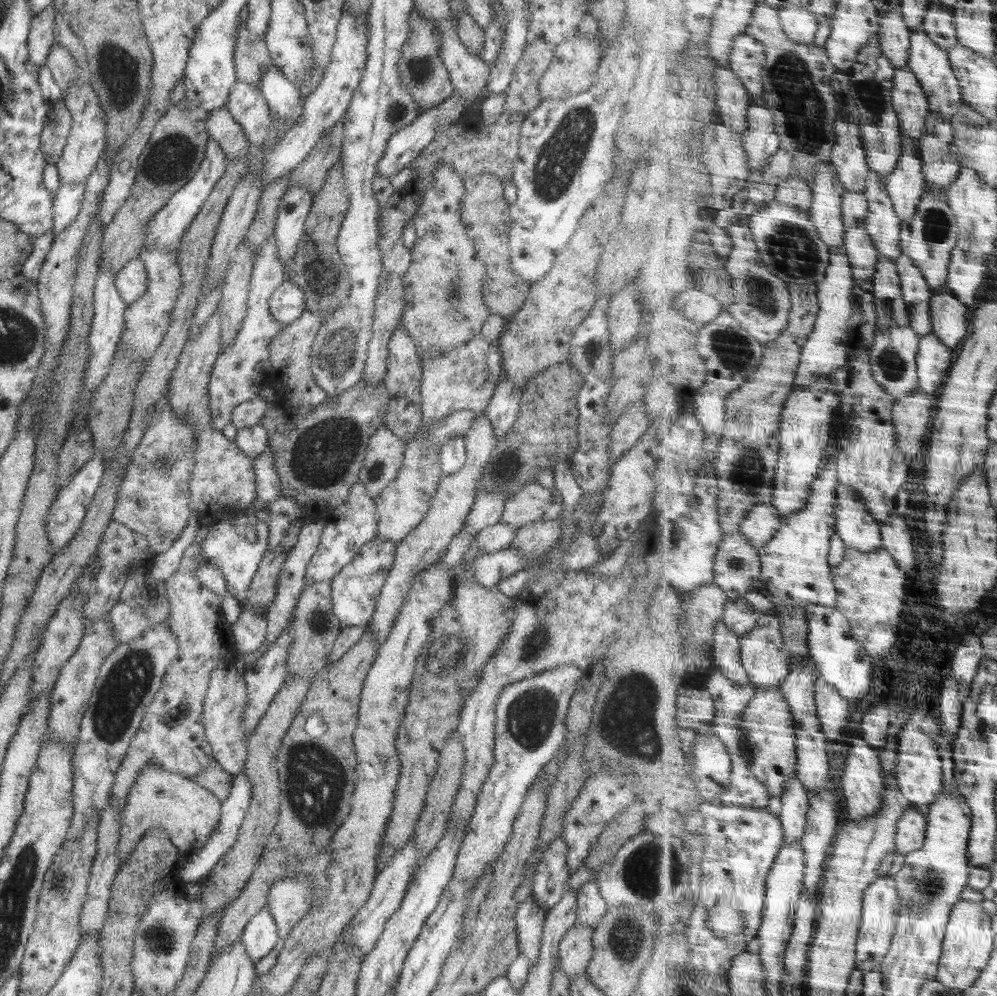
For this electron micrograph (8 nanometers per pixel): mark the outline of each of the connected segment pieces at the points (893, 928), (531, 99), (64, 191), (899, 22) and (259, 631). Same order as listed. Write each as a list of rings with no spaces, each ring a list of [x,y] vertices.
[[[888,875],[874,881],[865,892],[862,932],[857,944],[858,969],[869,973],[880,969],[890,953],[901,922],[901,911],[904,909],[903,898],[897,885],[897,879]]]
[[[532,37],[509,82],[503,112],[523,112],[526,116],[538,108],[541,102],[539,80],[553,57],[553,48],[548,46],[544,40]]]
[[[62,183],[53,198],[53,234],[60,234],[69,227],[80,212],[85,187],[76,183]]]
[[[890,10],[882,14],[882,50],[898,67],[909,66],[912,50],[912,30],[904,20],[902,10]]]
[[[246,608],[230,629],[235,644],[234,651],[240,652],[240,655],[253,654],[260,650],[267,639],[266,616]]]

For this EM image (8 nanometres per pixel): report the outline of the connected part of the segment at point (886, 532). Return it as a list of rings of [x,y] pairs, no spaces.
[[[894,511],[890,520],[881,523],[883,532],[883,548],[889,550],[894,558],[900,562],[901,567],[906,572],[916,569],[916,546],[914,538],[910,532],[910,526],[906,520],[900,516],[898,511]]]

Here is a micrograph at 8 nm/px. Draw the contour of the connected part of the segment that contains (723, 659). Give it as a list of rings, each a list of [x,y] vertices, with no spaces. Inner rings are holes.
[[[720,620],[715,625],[717,633],[714,637],[714,662],[724,676],[738,685],[752,683],[751,676],[742,660],[741,636]]]

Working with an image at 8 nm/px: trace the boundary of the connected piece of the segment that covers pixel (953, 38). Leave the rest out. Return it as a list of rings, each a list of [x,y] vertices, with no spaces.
[[[934,2],[930,8],[930,14],[926,16],[926,30],[930,30],[930,36],[940,46],[946,46],[946,50],[954,48],[958,44],[956,26],[954,26],[954,14],[948,10],[946,4]]]

